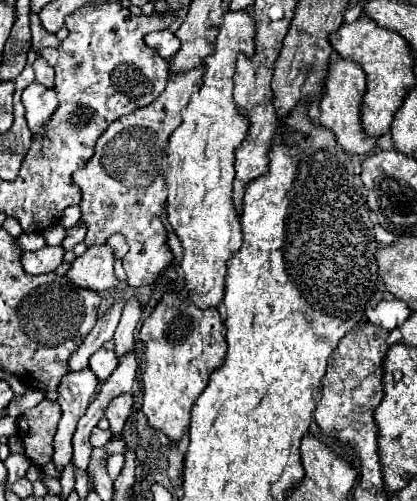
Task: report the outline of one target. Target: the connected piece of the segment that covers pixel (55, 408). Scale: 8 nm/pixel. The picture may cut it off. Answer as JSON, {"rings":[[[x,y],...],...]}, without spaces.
{"rings":[[[43,399],[37,407],[25,411],[17,419],[17,435],[25,445],[25,453],[39,465],[47,465],[53,455],[53,437],[61,419],[59,403]]]}

